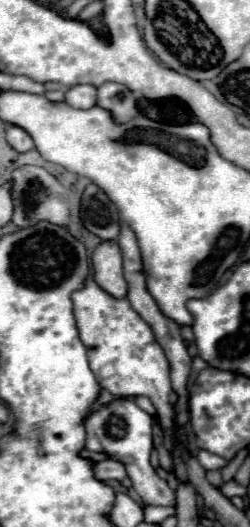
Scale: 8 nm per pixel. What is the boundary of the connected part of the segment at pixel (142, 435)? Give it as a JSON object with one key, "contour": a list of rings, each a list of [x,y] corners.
{"contour":[[[116,398],[108,406],[98,408],[86,420],[86,450],[90,452],[106,452],[114,460],[126,466],[126,472],[136,488],[144,506],[168,506],[174,504],[174,492],[168,488],[166,480],[162,480],[150,464],[152,452],[152,416],[138,408],[130,398]]]}

